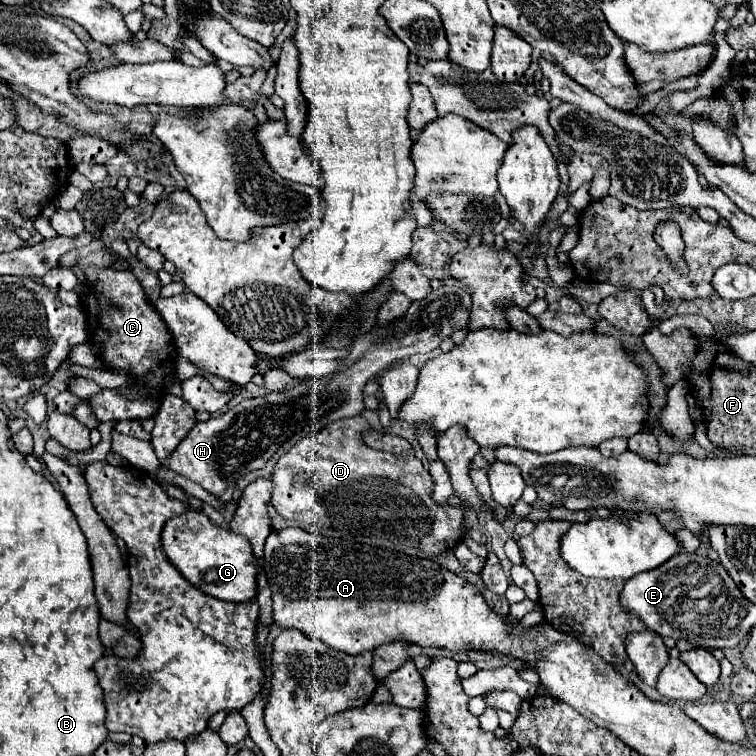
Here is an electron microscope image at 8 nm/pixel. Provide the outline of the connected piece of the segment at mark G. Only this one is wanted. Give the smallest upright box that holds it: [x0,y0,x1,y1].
[162,509,258,603]

